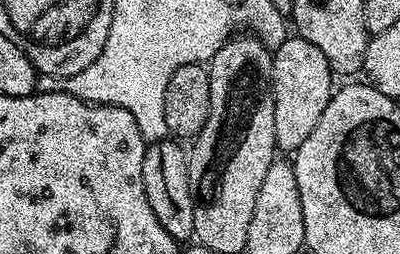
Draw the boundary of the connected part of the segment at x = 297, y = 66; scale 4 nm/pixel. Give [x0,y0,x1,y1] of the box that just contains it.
[272,35,336,154]

